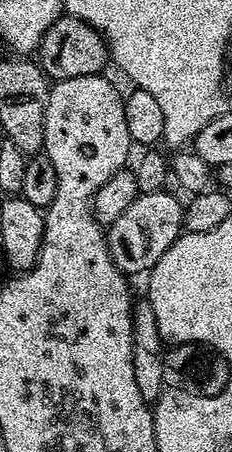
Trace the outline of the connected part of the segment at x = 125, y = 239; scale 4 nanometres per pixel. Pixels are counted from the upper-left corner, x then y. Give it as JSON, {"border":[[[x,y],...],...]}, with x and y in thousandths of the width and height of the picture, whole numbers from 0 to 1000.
{"border":[[[728,423],[595,425],[565,458],[547,458],[547,467],[530,467],[530,476],[496,485],[496,493],[461,500],[453,533],[470,540],[478,573],[543,608],[638,606],[668,582],[703,573],[703,555],[720,555],[720,546],[737,546],[737,538],[754,538],[754,529],[780,522],[793,493],[784,447],[763,447]]]}

